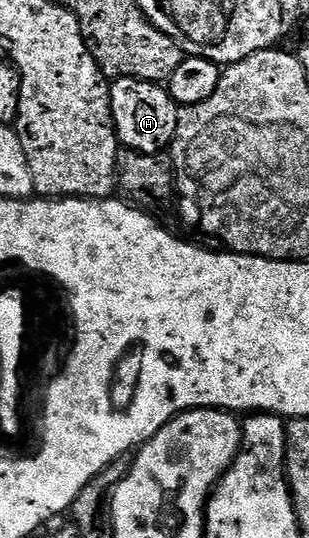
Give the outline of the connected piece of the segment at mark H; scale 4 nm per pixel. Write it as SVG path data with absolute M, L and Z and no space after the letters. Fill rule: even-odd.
M121 78L111 84L111 113L123 148L154 156L166 153L177 134L179 109L166 87L154 80Z

